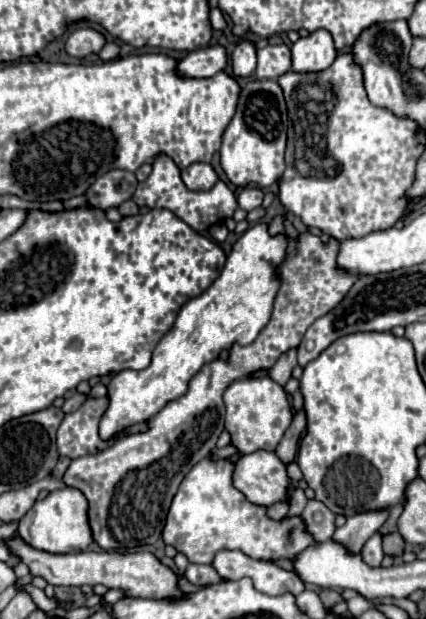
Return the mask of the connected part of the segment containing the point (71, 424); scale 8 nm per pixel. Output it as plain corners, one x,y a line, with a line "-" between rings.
108,396
86,398
86,402
76,412
70,412
64,416
58,428
58,440
56,440
60,456
68,456
70,460
74,460
80,456
98,454
110,444
114,444
118,438
146,430
146,422
144,424
140,422
140,424
128,426
126,430
122,430
110,440
102,440
98,436
98,424
100,424
102,414
106,412
106,406
108,406

